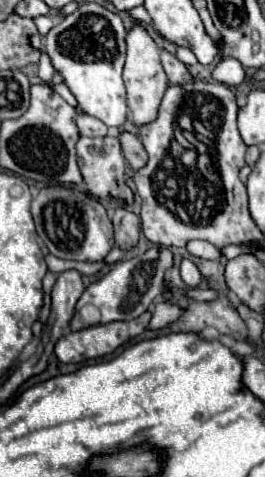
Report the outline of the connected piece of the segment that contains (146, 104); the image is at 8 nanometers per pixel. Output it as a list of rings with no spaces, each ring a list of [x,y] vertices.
[[[135,24],[127,32],[125,42],[127,42],[127,58],[125,58],[125,68],[123,68],[123,82],[127,88],[129,116],[133,118],[137,126],[143,126],[157,118],[157,108],[167,90],[169,80],[159,62],[159,46],[155,44],[155,40],[149,36],[149,32],[141,24]]]

